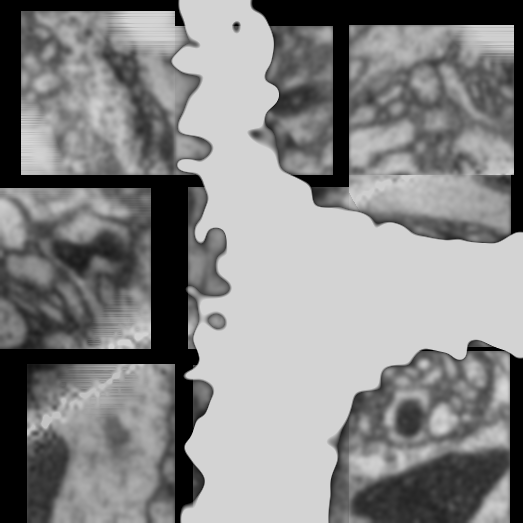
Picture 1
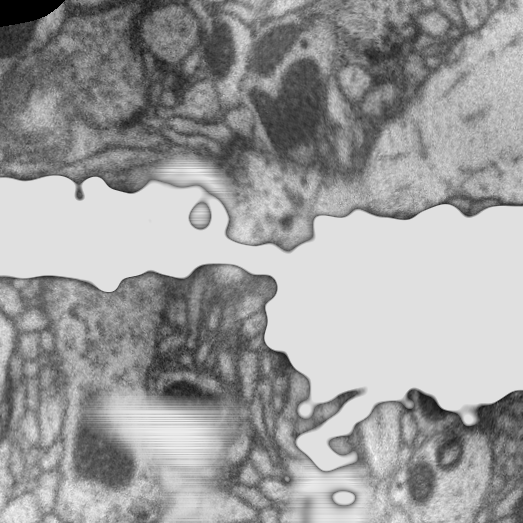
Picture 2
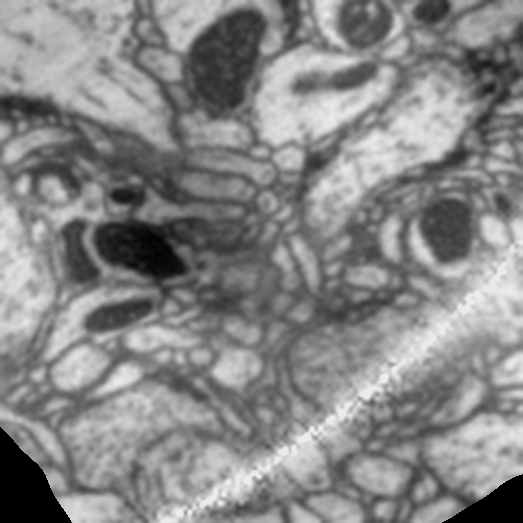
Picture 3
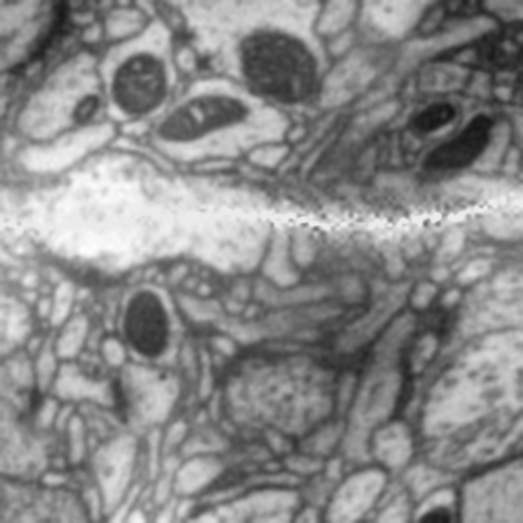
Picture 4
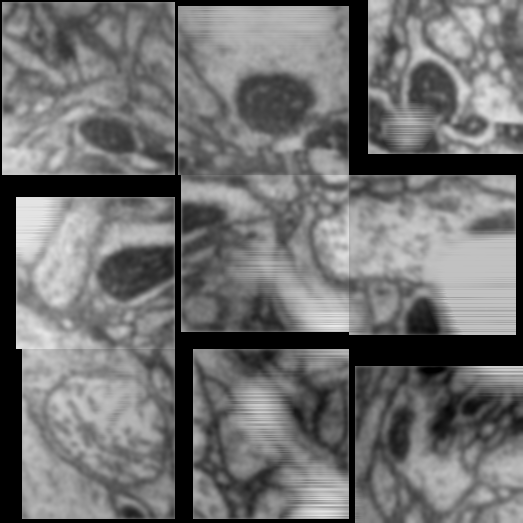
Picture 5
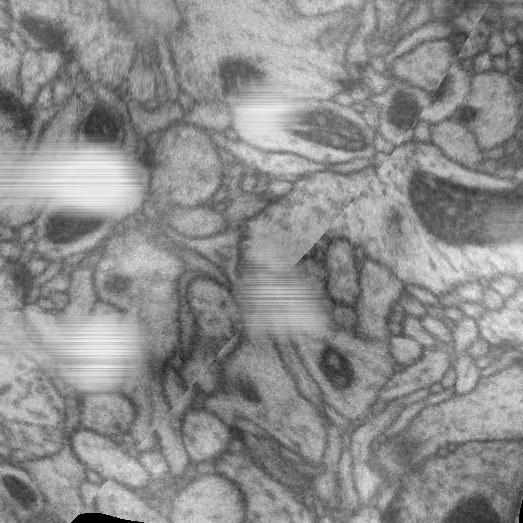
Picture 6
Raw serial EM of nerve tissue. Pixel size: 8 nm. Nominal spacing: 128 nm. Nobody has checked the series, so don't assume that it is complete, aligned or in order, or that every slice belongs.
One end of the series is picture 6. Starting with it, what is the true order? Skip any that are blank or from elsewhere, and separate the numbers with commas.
6, 5, 4, 3, 2, 1

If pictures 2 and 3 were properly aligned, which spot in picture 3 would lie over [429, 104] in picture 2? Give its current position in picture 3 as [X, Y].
[89, 120]

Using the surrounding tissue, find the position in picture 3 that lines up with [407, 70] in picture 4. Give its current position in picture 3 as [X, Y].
[127, 142]

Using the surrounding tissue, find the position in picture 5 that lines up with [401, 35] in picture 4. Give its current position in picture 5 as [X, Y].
[140, 43]

